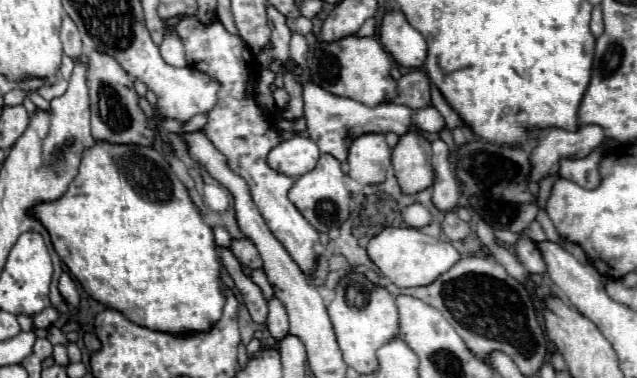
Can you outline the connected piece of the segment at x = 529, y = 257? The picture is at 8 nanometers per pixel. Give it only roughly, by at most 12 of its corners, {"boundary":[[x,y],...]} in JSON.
{"boundary":[[520,236],[514,246],[518,260],[532,274],[546,266],[538,246]]}

